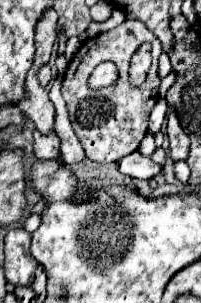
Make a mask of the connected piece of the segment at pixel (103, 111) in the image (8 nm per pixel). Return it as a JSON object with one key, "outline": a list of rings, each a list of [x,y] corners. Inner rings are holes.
{"outline":[[[124,20],[114,30],[88,38],[80,46],[76,56],[70,60],[68,70],[64,74],[64,82],[62,82],[62,96],[68,104],[72,128],[80,144],[84,146],[86,158],[94,162],[114,162],[138,150],[142,138],[148,132],[150,110],[158,102],[158,86],[160,86],[158,58],[160,54],[162,54],[162,46],[158,44],[156,36],[140,20]],[[142,42],[152,44],[152,66],[146,74],[146,80],[140,86],[132,86],[128,78],[128,66],[130,66],[132,54],[138,50]],[[102,60],[110,60],[118,66],[118,82],[108,86],[108,90],[92,90],[88,86],[88,78]]]}

